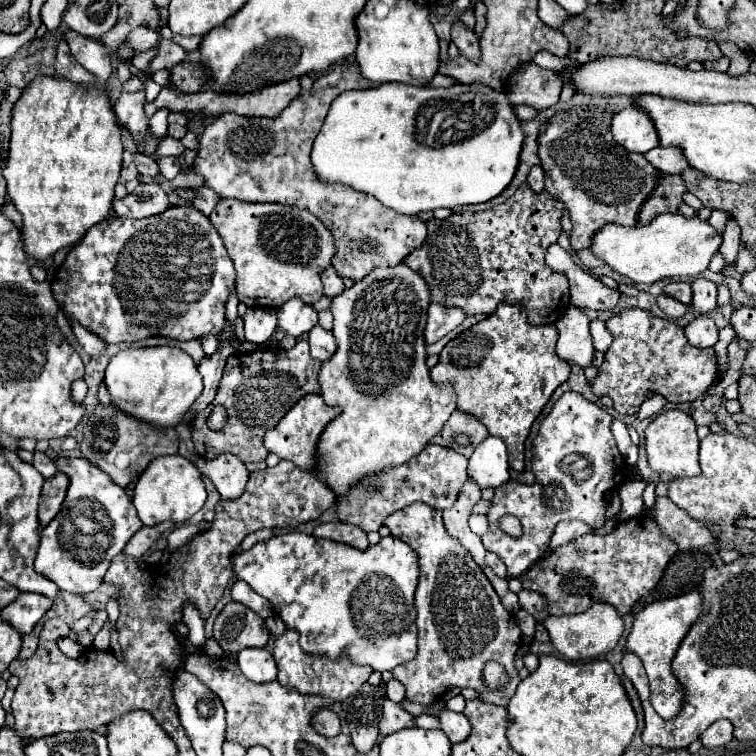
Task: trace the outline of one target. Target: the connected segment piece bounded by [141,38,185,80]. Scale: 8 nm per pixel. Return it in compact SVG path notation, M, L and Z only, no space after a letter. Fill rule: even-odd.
M161 38L155 58L149 62L149 68L143 70L141 74L145 80L149 80L153 76L153 72L157 72L159 68L173 68L175 64L179 64L183 60L185 60L185 50L181 46L177 46L173 40Z

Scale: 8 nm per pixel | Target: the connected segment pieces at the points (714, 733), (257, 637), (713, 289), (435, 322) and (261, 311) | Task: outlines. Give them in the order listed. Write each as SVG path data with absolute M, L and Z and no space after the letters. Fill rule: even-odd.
M717 720L713 722L701 736L701 744L705 748L717 748L717 746L725 746L729 740L733 738L733 724L729 720Z
M229 602L215 620L213 638L225 654L237 654L243 648L265 648L269 630L265 620L243 604Z
M697 278L691 286L693 286L693 302L691 302L691 306L701 314L711 312L717 306L717 284L711 282L711 280Z
M431 304L427 316L427 328L425 328L425 344L433 344L441 340L445 334L455 330L463 320L465 320L465 312L461 308Z
M247 308L243 320L245 320L245 340L253 344L267 342L277 330L277 316L273 308Z

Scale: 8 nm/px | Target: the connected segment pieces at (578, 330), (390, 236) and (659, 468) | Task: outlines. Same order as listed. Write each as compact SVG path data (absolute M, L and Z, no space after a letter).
M569 306L565 316L557 322L559 328L559 340L557 340L557 356L567 362L575 364L579 368L593 366L593 340L589 334L589 318L583 314L583 310Z
M355 62L339 64L339 66L333 66L333 70L329 70L327 74L319 76L313 82L311 92L301 92L301 96L291 106L287 106L279 114L279 118L241 118L235 114L215 118L203 132L203 138L201 138L203 142L199 142L197 158L191 170L195 170L195 174L203 178L205 186L209 186L221 198L235 198L241 202L279 202L279 204L295 206L301 210L309 210L333 234L335 256L331 260L331 266L337 270L341 278L351 278L353 282L359 282L375 268L397 266L407 254L411 254L411 250L423 244L423 240L427 238L427 228L425 228L425 222L421 222L417 216L397 214L385 208L373 196L359 194L353 188L347 188L341 184L329 186L329 184L319 184L319 180L315 180L315 174L311 172L311 160L309 160L311 144L323 126L323 120L327 116L331 102L343 90L353 90L353 88L357 90L371 88L371 82L363 80L359 66Z
M669 410L659 414L645 428L645 448L651 470L663 476L683 478L683 476L699 476L699 438L695 434L695 422L689 414L681 410Z

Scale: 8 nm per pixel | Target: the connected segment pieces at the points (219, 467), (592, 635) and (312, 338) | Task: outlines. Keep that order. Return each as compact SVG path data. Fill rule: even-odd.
M223 454L223 456L217 456L215 460L197 458L195 466L203 476L211 478L211 482L217 488L217 492L225 500L237 498L245 490L249 470L245 468L245 464L237 456Z
M603 602L593 604L589 610L581 614L549 616L547 620L543 620L543 626L549 632L553 646L573 662L585 662L611 652L623 634L623 620L619 618L619 614L611 604L603 604Z
M319 324L309 332L309 344L311 344L311 356L315 360L321 360L321 362L329 360L335 354L335 348L337 348L333 334Z

